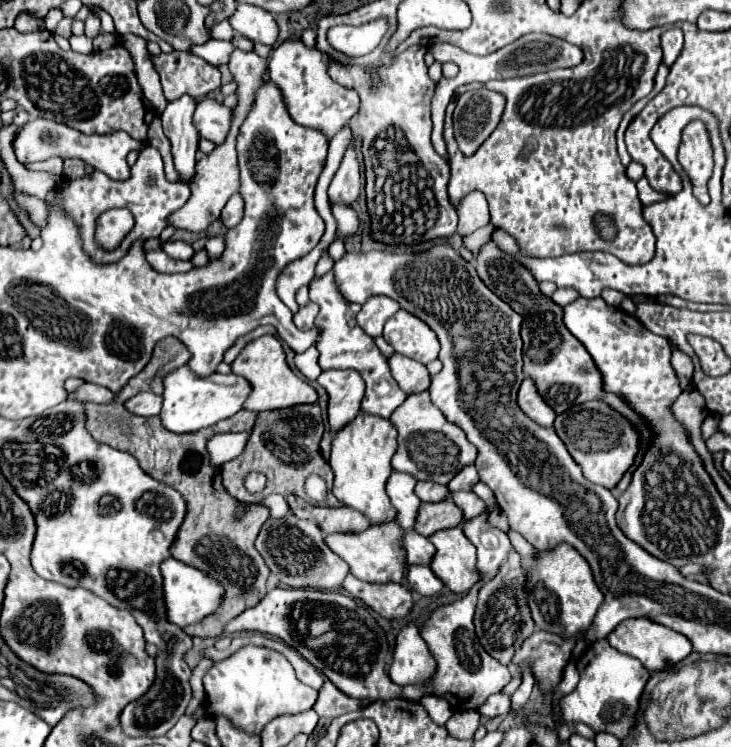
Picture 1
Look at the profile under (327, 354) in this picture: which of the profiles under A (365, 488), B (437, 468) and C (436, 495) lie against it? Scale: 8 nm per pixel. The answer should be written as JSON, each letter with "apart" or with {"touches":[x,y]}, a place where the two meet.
{"A":{"touches":[374,415]},"B":{"touches":[397,407]},"C":"apart"}

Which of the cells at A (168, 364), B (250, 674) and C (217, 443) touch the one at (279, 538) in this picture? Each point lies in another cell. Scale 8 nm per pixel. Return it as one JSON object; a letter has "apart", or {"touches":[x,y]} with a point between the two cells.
{"A":{"touches":[255,546]},"B":"apart","C":"apart"}

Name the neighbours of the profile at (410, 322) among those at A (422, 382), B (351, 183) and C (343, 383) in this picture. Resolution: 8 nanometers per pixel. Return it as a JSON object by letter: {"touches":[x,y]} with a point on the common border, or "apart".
{"A":{"touches":[411,358]},"B":"apart","C":"apart"}

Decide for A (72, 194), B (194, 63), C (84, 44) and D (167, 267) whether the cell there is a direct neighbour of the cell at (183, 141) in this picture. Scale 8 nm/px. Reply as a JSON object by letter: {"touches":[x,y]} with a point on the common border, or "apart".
{"A":{"touches":[183,183]},"B":{"touches":[182,95]},"C":"apart","D":"apart"}

